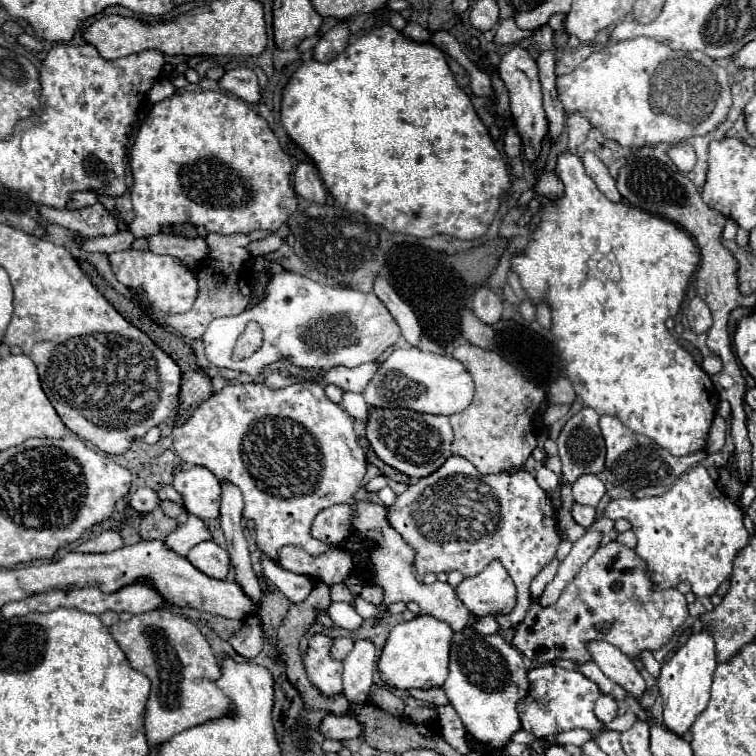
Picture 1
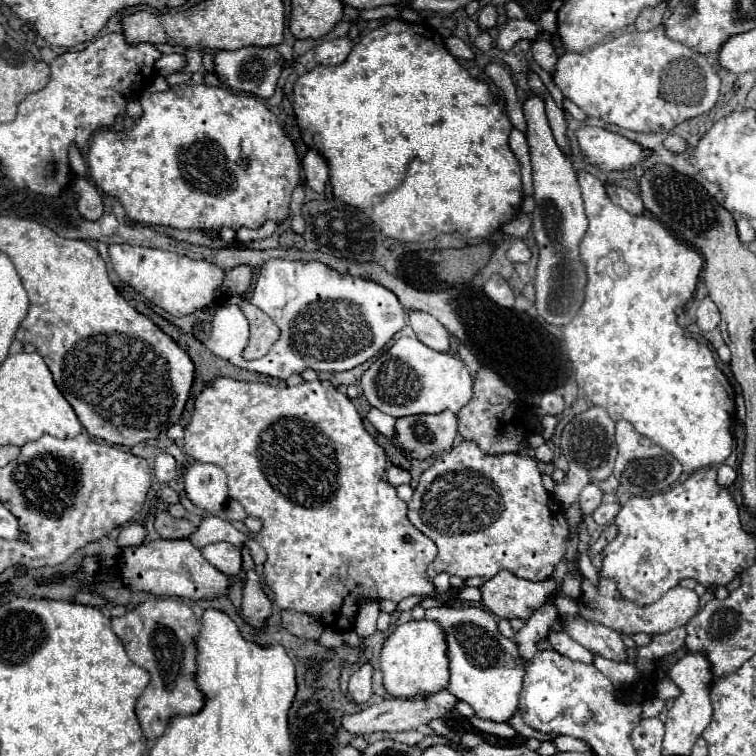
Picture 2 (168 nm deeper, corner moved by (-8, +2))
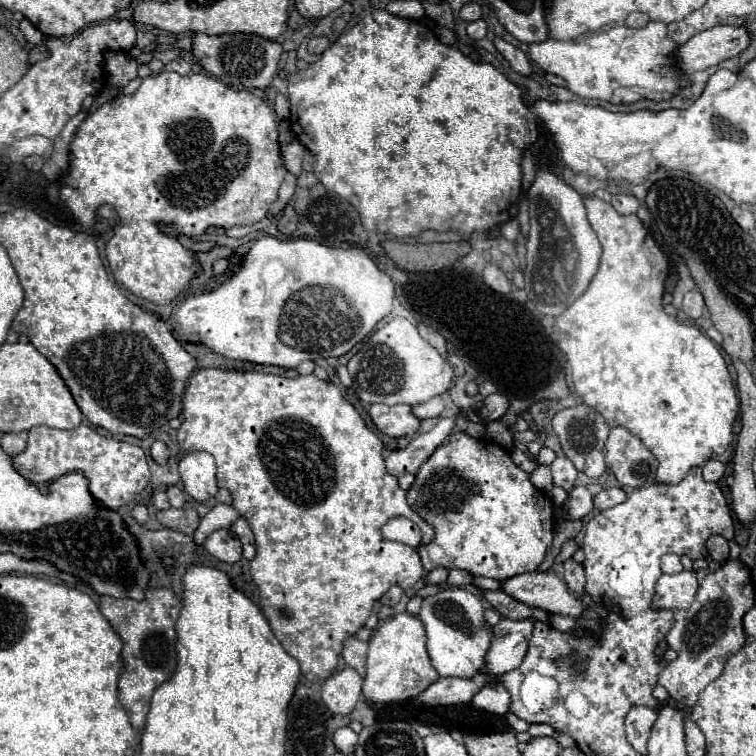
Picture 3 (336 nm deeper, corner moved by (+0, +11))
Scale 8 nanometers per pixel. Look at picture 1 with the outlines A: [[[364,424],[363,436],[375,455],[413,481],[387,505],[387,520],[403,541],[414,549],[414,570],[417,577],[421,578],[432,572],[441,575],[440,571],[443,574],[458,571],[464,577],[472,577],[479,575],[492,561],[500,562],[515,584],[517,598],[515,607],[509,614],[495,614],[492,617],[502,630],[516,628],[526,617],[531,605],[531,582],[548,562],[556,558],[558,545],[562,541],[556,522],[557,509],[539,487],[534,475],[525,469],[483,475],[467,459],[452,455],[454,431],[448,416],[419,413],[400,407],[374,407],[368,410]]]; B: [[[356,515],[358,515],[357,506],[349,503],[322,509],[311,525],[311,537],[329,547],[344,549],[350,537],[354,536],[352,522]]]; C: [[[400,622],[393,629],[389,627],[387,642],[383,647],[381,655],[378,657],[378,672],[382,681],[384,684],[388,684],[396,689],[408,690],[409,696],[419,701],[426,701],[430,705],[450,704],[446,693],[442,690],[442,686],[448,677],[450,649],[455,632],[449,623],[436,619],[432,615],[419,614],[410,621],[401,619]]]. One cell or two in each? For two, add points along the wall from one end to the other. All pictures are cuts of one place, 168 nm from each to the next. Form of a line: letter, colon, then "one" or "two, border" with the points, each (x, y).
A: two, border (451, 453), (444, 463), (431, 474), (413, 481)
B: one
C: two, border (441, 688), (438, 686), (430, 688), (411, 687), (408, 690)

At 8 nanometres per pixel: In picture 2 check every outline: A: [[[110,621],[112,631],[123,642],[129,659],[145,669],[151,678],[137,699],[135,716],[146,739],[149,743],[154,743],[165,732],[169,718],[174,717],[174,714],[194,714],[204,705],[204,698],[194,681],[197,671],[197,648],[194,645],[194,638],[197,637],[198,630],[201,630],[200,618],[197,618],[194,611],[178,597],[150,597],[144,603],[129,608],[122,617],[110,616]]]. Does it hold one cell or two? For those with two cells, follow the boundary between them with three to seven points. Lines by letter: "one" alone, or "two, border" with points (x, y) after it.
A: one

